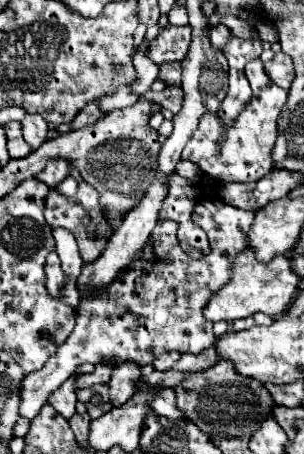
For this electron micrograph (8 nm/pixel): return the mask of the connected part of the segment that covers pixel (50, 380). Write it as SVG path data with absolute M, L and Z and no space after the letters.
M202 189L200 195L198 195L198 205L194 207L192 219L194 219L196 225L200 225L206 231L206 235L210 239L210 253L204 259L188 257L182 251L182 247L176 239L178 223L176 221L160 221L154 227L154 233L150 233L146 247L136 255L134 263L128 265L120 273L120 277L116 281L112 281L106 289L100 289L98 293L86 293L82 297L82 303L76 309L76 327L70 333L70 337L58 347L56 355L50 357L50 361L46 361L46 365L42 369L38 369L38 371L34 371L34 373L30 373L22 379L20 417L26 417L26 419L32 421L40 413L48 395L54 389L58 389L58 385L62 385L74 373L74 369L82 363L96 365L96 363L110 361L112 365L118 365L118 363L124 363L124 361L134 361L136 365L146 367L158 355L162 355L166 351L198 355L206 347L214 345L216 337L212 333L212 323L202 317L202 309L208 303L208 299L212 297L212 293L228 283L232 259L242 249L246 249L246 237L248 237L248 229L254 221L254 213L230 207L216 195L216 191L206 193Z

